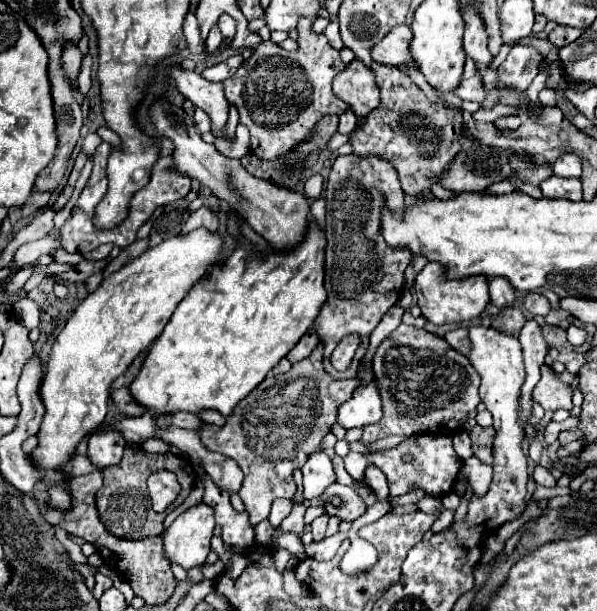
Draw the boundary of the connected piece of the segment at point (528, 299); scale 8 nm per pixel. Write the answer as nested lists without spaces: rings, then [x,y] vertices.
[[[527,293],[525,295],[525,311],[529,315],[545,317],[551,311],[551,305],[549,305],[549,301],[547,301],[545,295],[541,295],[541,293]]]

